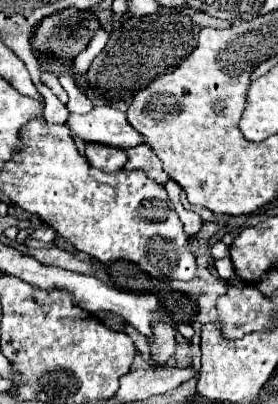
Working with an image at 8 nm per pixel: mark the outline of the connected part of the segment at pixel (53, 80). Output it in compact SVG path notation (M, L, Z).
M43 71L41 73L41 81L61 99L61 103L67 103L67 93L65 93L65 89L61 87L61 83L59 83L59 79L53 75L53 73L49 73L49 71Z

